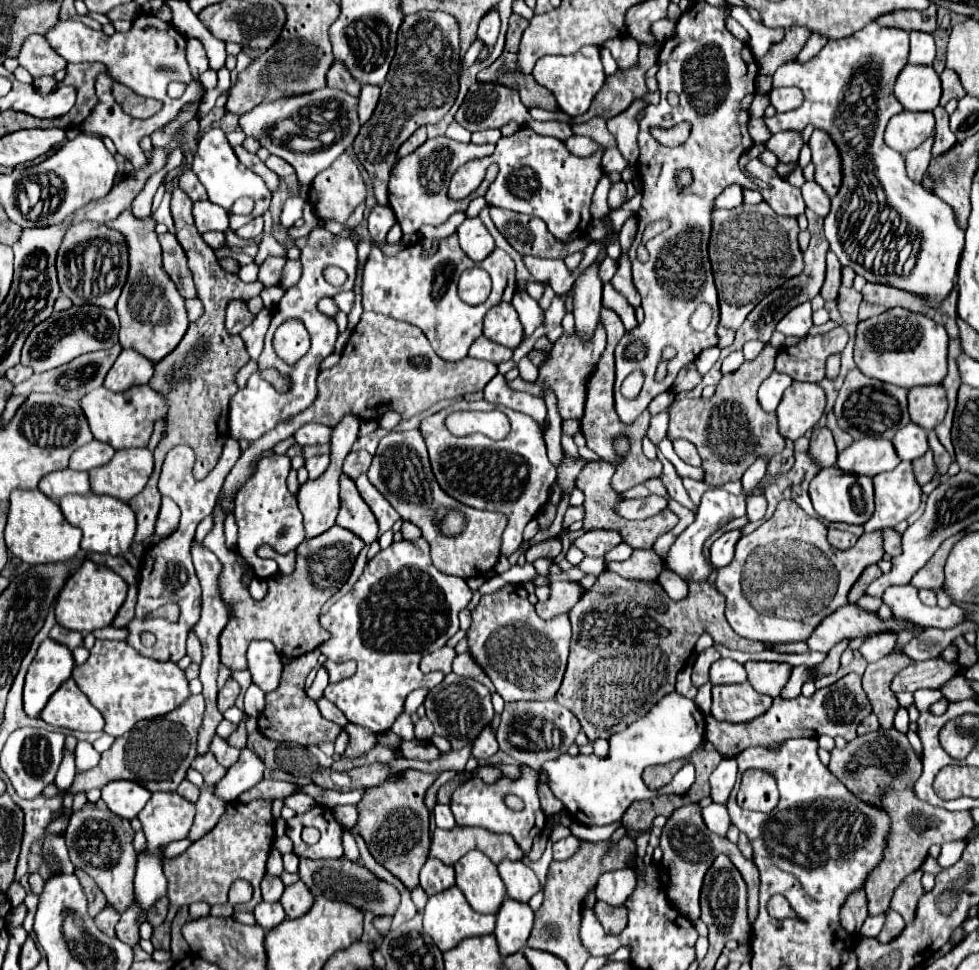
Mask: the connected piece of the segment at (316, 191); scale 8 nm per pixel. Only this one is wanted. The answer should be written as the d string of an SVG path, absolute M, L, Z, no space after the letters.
M339 155L331 167L321 171L311 185L311 203L321 219L345 223L349 213L365 201L365 183L353 159Z

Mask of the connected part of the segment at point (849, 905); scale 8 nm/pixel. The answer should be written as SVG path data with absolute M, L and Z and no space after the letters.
M859 889L845 901L845 905L841 909L841 925L851 933L859 933L867 915L869 915L867 913L867 897L865 897L865 891Z

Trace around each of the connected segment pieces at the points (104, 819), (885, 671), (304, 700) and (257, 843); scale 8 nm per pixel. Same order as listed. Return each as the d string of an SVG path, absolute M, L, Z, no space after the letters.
M103 801L87 803L81 811L73 813L69 827L65 831L69 857L75 869L81 869L95 879L97 887L101 887L101 891L107 897L107 905L117 909L117 913L123 913L133 903L133 877L137 865L133 835L135 831L131 829L129 821L113 815Z
M871 663L863 675L863 689L869 697L873 713L877 715L883 727L893 725L895 711L899 707L893 691L891 681L893 677L913 663Z
M313 649L311 653L305 653L297 659L291 661L291 665L283 667L281 679L279 679L279 687L271 693L265 695L265 709L259 715L259 731L273 739L273 741L287 741L287 743L299 743L299 745L317 745L321 741L335 741L337 733L341 731L337 723L325 721L319 715L319 709L315 705L313 699L307 697L305 693L305 679L309 675L309 671L317 665L317 657L321 655L319 649Z
M255 799L249 803L241 801L231 801L225 807L225 813L221 815L219 823L199 841L191 843L187 851L173 859L161 859L163 861L163 871L169 881L167 887L167 897L171 901L169 913L163 925L153 929L151 943L155 949L169 951L169 941L171 941L171 921L179 907L191 905L195 901L207 901L209 905L223 905L227 903L227 893L233 881L245 879L253 885L253 899L243 905L235 905L235 911L253 911L257 903L261 903L261 889L259 883L265 877L265 863L267 855L271 851L271 845L275 841L275 831L273 831L273 813L271 813L273 799Z

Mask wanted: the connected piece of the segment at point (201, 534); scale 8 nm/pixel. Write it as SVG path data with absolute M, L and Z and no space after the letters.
M211 515L211 517L205 517L205 519L199 523L199 527L197 527L197 535L195 535L197 543L201 543L201 545L203 545L203 539L213 531L213 527L215 527L213 515Z

